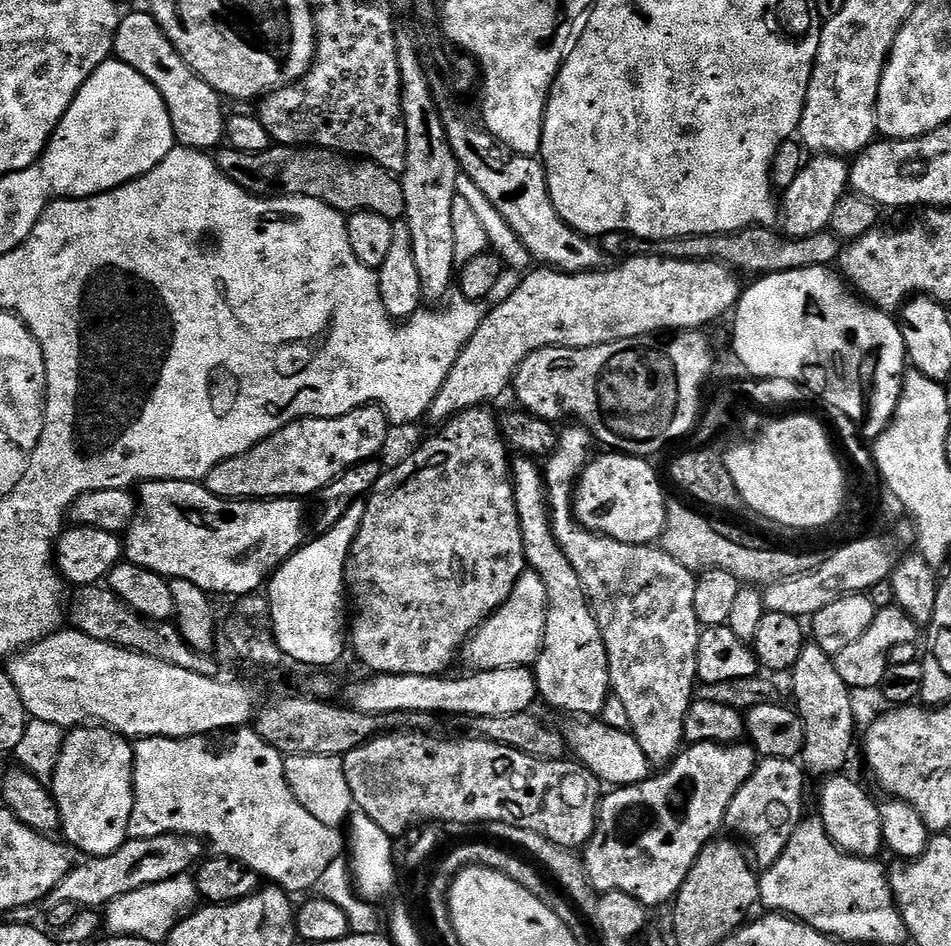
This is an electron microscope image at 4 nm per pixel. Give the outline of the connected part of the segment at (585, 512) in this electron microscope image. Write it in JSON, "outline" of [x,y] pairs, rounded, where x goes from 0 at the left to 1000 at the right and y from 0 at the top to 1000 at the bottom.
{"outline":[[[640,477],[635,481],[639,482],[631,482],[628,486],[626,483],[604,513],[601,540],[606,551],[613,558],[618,558],[621,562],[630,562],[633,567],[640,567],[642,571],[650,573],[685,576],[693,572],[698,566],[703,530],[698,529],[698,516],[694,513],[689,497],[681,492],[685,489],[680,485],[672,482],[658,482],[654,478]]]}

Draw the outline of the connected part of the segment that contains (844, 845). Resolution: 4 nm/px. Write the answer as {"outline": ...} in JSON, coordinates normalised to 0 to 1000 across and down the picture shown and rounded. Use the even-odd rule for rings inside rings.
{"outline":[[[892,818],[872,820],[865,826],[862,833],[862,858],[860,866],[865,869],[869,882],[887,901],[896,905],[924,906],[931,900],[930,878],[927,877],[927,865],[925,864],[925,850],[917,847],[917,841],[904,829],[899,829]]]}

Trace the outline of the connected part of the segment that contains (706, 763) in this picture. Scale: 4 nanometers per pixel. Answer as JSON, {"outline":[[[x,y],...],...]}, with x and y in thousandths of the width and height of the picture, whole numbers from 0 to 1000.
{"outline":[[[790,785],[723,786],[697,813],[695,820],[687,819],[674,829],[657,829],[642,834],[631,847],[627,865],[627,881],[612,897],[614,919],[627,942],[652,942],[687,962],[708,950],[726,924],[736,901],[754,883],[762,870],[766,853],[776,835],[788,825],[797,807],[795,792]]]}

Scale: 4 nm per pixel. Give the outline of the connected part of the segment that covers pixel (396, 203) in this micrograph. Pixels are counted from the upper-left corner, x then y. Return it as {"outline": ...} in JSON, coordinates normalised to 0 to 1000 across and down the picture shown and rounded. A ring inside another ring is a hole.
{"outline":[[[236,154],[226,162],[225,168],[242,192],[254,197],[266,207],[321,207],[343,214],[343,218],[359,226],[392,224],[413,235],[420,234],[427,222],[424,197],[413,183],[391,169],[363,165],[347,156],[287,154],[271,163],[263,163]]]}

